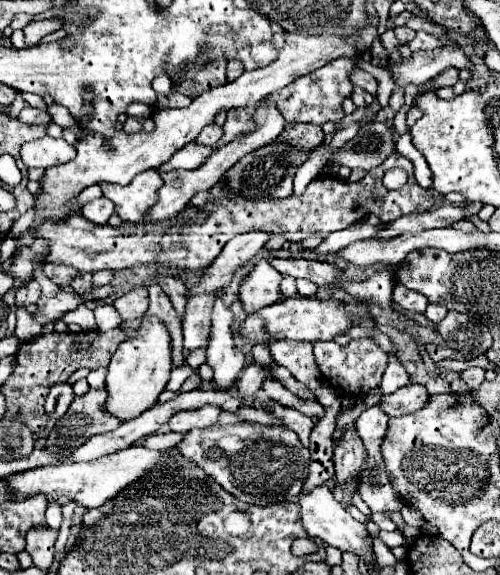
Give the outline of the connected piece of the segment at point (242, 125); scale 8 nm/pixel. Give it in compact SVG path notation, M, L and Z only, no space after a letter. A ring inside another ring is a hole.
M246 106L246 108L238 108L238 110L230 110L226 124L224 124L224 136L216 142L216 146L222 146L226 142L230 142L234 136L244 134L254 130L252 122L250 122L250 114L254 112L256 106Z

